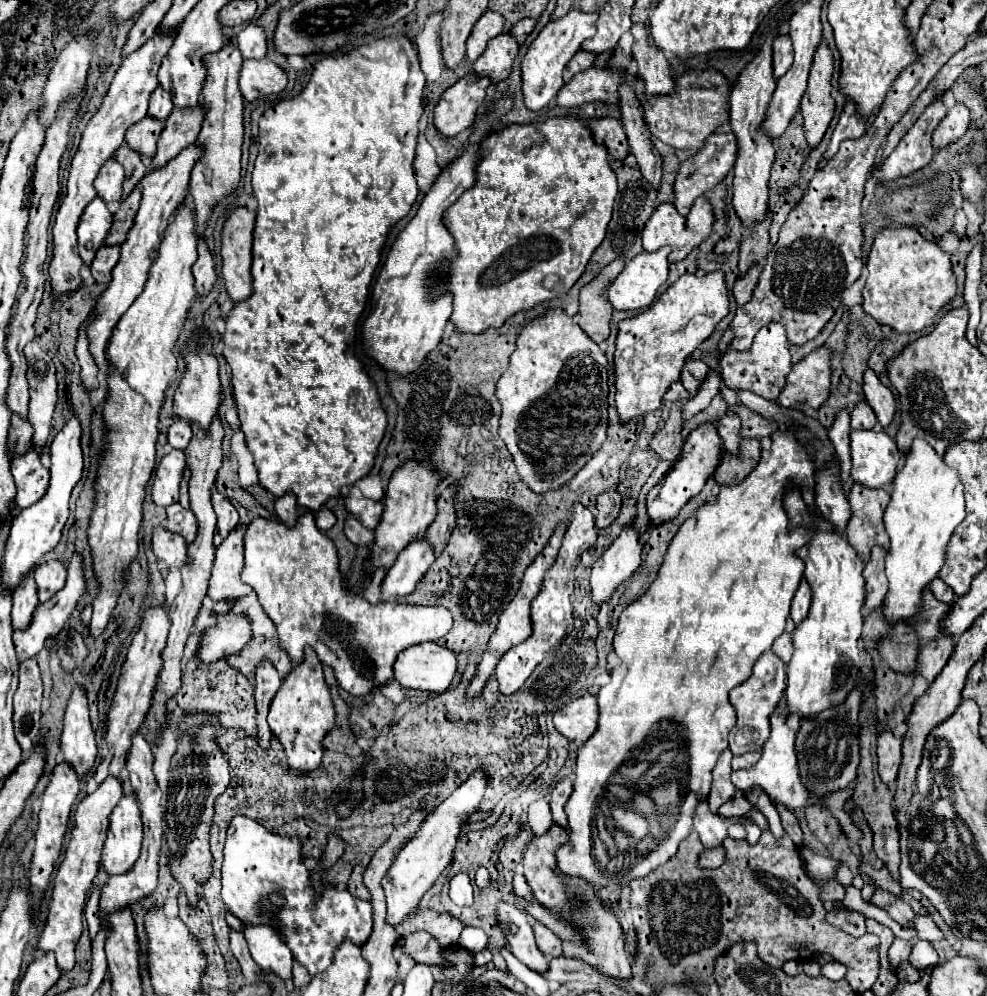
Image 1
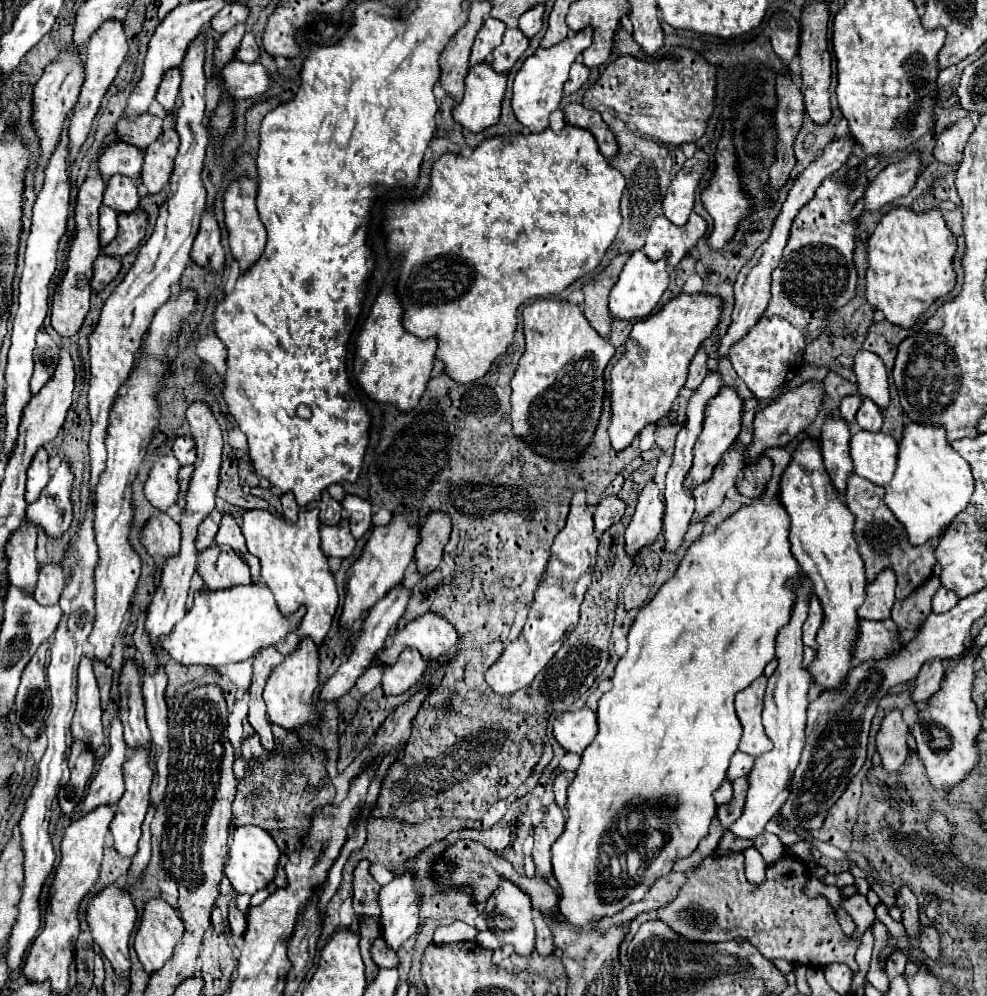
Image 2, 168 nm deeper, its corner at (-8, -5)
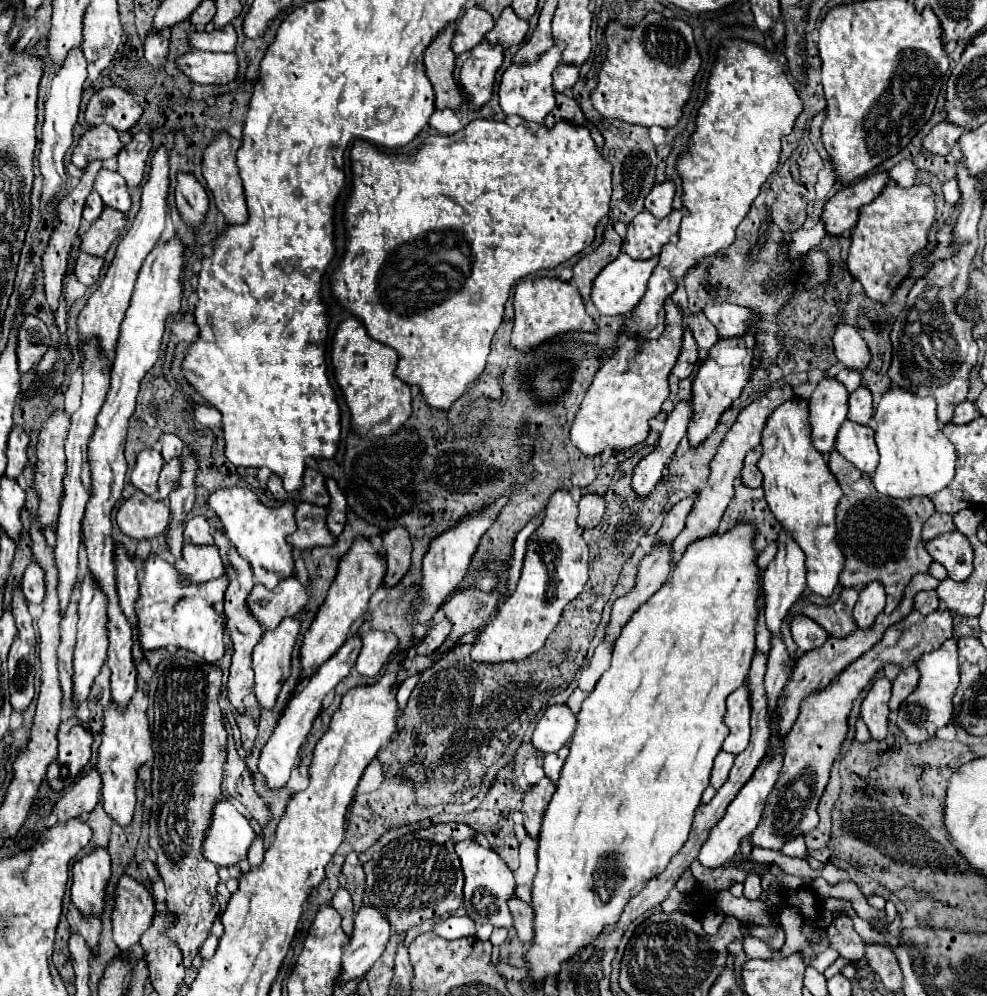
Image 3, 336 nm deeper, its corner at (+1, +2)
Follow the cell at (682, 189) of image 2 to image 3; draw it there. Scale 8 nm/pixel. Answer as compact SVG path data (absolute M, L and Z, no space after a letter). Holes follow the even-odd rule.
M662 182L656 184L644 200L646 210L656 218L666 218L672 212L672 198L674 198L674 184Z

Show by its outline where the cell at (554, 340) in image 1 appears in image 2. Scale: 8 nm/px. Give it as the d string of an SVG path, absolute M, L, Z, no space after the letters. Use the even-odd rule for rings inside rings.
M539 299L523 309L525 353L511 379L513 433L537 455L575 465L589 449L605 399L603 371L615 347L603 339L577 305Z

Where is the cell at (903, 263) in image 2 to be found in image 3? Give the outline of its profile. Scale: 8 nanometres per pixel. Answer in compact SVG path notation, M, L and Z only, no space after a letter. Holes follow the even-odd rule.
M888 182L872 204L860 208L858 224L850 234L846 264L850 274L864 286L866 296L878 302L888 302L888 298L892 298L892 292L910 270L910 258L926 246L926 234L934 216L934 192L926 184L904 188L896 182Z

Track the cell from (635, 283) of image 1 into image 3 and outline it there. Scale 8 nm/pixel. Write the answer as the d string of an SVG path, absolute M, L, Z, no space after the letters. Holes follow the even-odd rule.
M620 254L612 264L604 266L604 270L600 270L600 274L596 276L596 280L592 284L592 294L590 294L598 312L604 316L630 314L642 300L642 296L646 292L648 278L650 278L652 270L656 268L656 264L658 264L656 256L650 260L634 260L628 254Z

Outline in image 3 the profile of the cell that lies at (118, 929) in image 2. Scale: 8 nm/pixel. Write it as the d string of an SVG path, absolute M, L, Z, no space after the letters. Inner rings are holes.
M96 848L90 854L82 856L72 866L72 902L84 916L100 916L104 908L104 886L110 878L110 856L106 848Z

